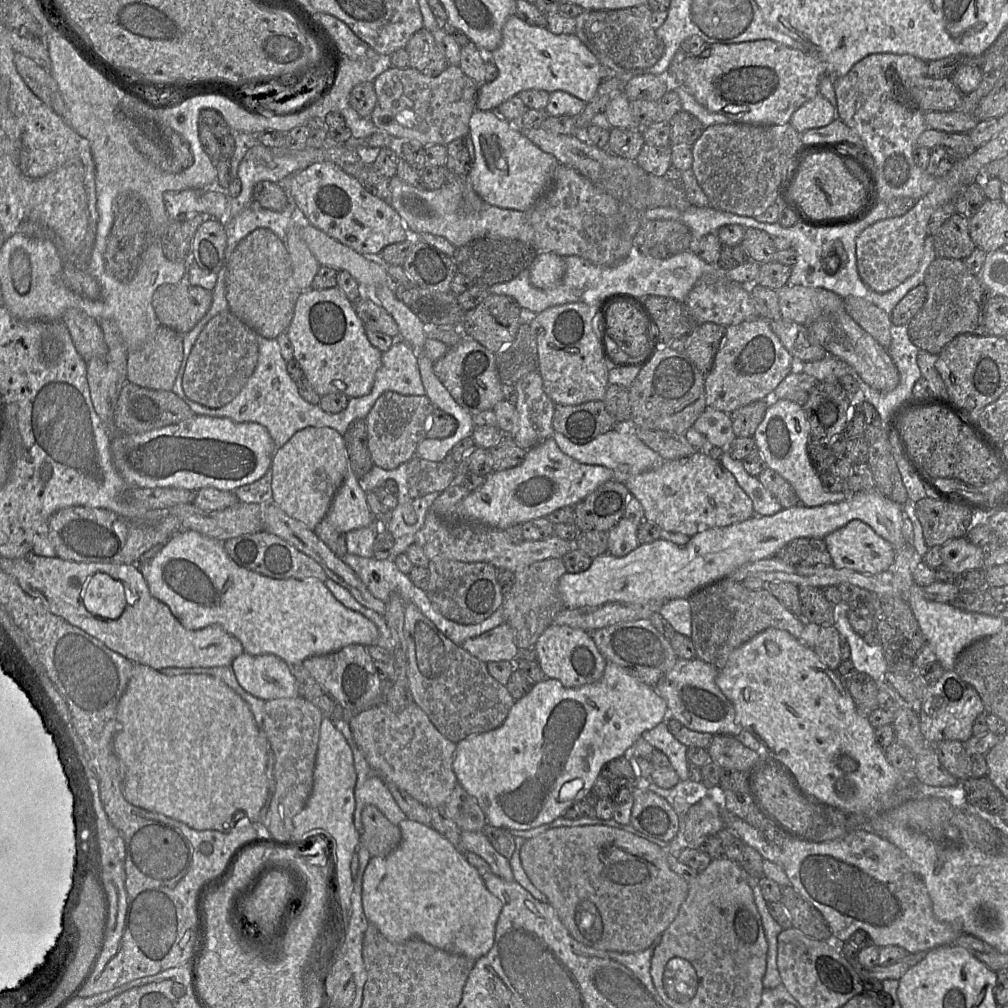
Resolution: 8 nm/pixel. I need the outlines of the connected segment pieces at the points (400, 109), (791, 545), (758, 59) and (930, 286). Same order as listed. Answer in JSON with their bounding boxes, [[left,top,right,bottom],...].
[[371,65,479,147],[775,538,832,566],[683,39,829,125],[907,258,990,355]]

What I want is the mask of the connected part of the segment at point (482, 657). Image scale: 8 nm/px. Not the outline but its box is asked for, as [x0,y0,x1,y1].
[461,623,518,663]

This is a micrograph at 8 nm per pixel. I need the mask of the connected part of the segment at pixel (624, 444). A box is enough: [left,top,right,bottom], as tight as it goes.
[552,426,664,485]

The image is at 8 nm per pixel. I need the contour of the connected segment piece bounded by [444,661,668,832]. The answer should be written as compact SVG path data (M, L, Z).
M607 661L600 680L580 687L568 688L563 686L557 679L546 678L544 681L535 683L528 694L514 702L506 719L499 727L487 732L468 735L456 743L452 768L458 784L456 784L448 797L444 805L445 810L462 831L481 832L486 824L495 828L530 830L543 824L551 823L555 819L563 817L568 807L581 801L590 792L604 764L624 756L625 753L629 753L632 744L641 737L643 732L653 729L667 718L667 703L658 695L655 689L630 675L621 666L610 661Z

